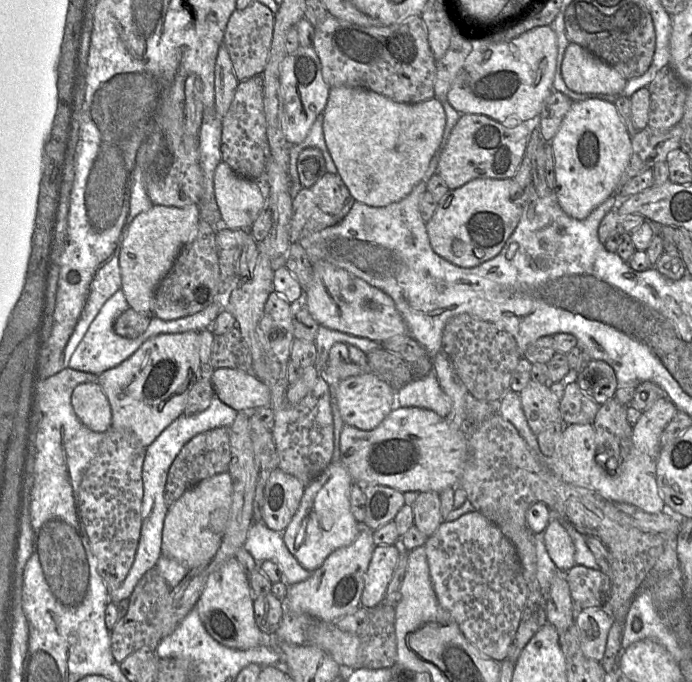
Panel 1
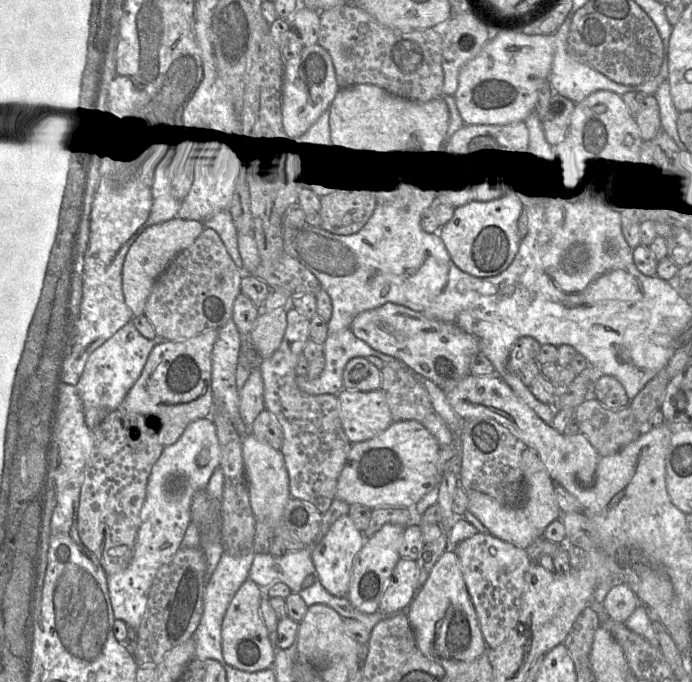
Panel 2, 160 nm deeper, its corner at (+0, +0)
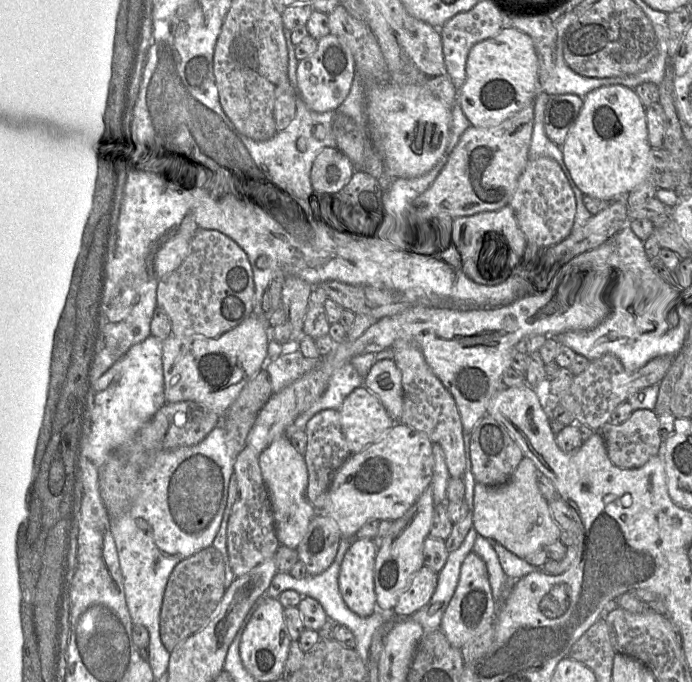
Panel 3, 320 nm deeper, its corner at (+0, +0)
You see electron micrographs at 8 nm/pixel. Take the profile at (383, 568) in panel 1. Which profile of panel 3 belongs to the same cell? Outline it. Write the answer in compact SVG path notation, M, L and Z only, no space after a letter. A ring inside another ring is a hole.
M423 566L412 577L408 587L400 595L393 613L397 618L411 618L419 609L427 605L436 589L438 573Z

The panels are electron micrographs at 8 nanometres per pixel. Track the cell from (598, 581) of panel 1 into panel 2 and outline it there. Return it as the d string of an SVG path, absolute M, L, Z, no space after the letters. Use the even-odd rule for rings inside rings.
M625 583L614 584L602 603L606 614L621 623L625 623L638 606L640 603L636 594Z

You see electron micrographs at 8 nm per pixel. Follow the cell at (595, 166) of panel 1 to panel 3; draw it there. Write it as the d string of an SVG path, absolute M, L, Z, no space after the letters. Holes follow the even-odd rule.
M622 85L604 86L584 97L581 111L561 149L564 163L578 189L600 200L624 199L654 171L646 108L634 89Z

